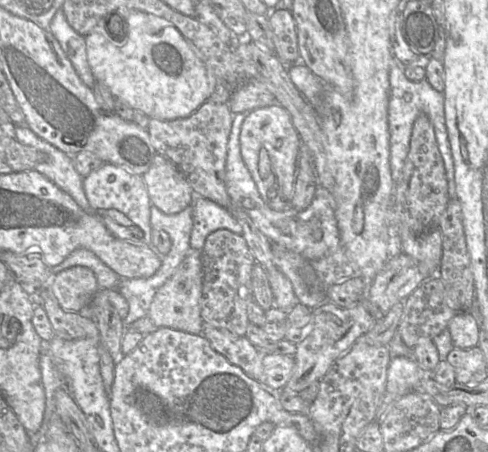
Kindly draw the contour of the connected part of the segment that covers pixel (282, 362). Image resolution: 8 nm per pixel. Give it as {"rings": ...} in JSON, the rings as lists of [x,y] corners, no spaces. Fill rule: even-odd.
{"rings":[[[264,353],[263,373],[258,381],[273,391],[281,391],[291,378],[294,364],[293,356]]]}

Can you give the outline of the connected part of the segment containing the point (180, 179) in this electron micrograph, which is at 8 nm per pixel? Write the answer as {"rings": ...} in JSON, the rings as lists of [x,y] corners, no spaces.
{"rings":[[[156,154],[142,176],[151,204],[164,214],[177,214],[192,203],[194,192],[189,181],[166,157]]]}

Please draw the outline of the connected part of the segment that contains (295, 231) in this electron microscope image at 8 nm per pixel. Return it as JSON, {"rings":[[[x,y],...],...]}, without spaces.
{"rings":[[[250,112],[238,113],[233,116],[231,131],[227,143],[225,167],[225,183],[229,197],[235,207],[247,212],[257,228],[270,240],[308,261],[324,258],[341,247],[334,203],[330,192],[318,186],[310,205],[298,211],[292,207],[283,211],[270,209],[262,200],[257,186],[245,165],[240,150],[240,132],[245,117]]]}

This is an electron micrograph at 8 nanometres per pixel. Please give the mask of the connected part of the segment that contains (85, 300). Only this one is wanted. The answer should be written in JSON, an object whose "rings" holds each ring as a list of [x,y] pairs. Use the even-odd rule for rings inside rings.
{"rings":[[[82,266],[70,267],[53,275],[48,286],[59,306],[70,312],[84,312],[99,290],[94,273]]]}

